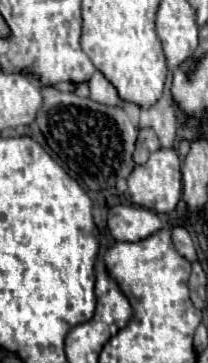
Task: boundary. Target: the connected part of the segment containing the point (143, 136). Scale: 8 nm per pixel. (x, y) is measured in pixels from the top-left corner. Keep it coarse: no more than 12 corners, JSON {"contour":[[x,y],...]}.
{"contour":[[151,128],[139,130],[135,164],[145,164],[157,152],[159,140]]}

